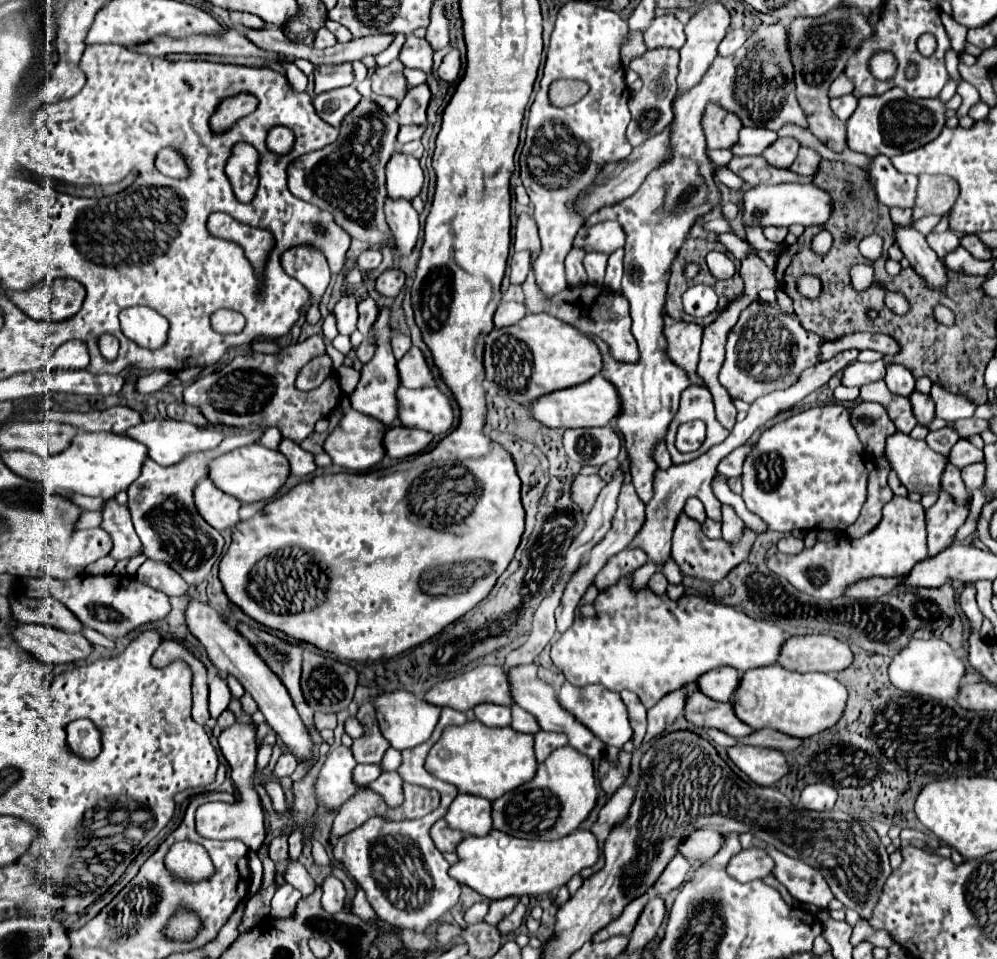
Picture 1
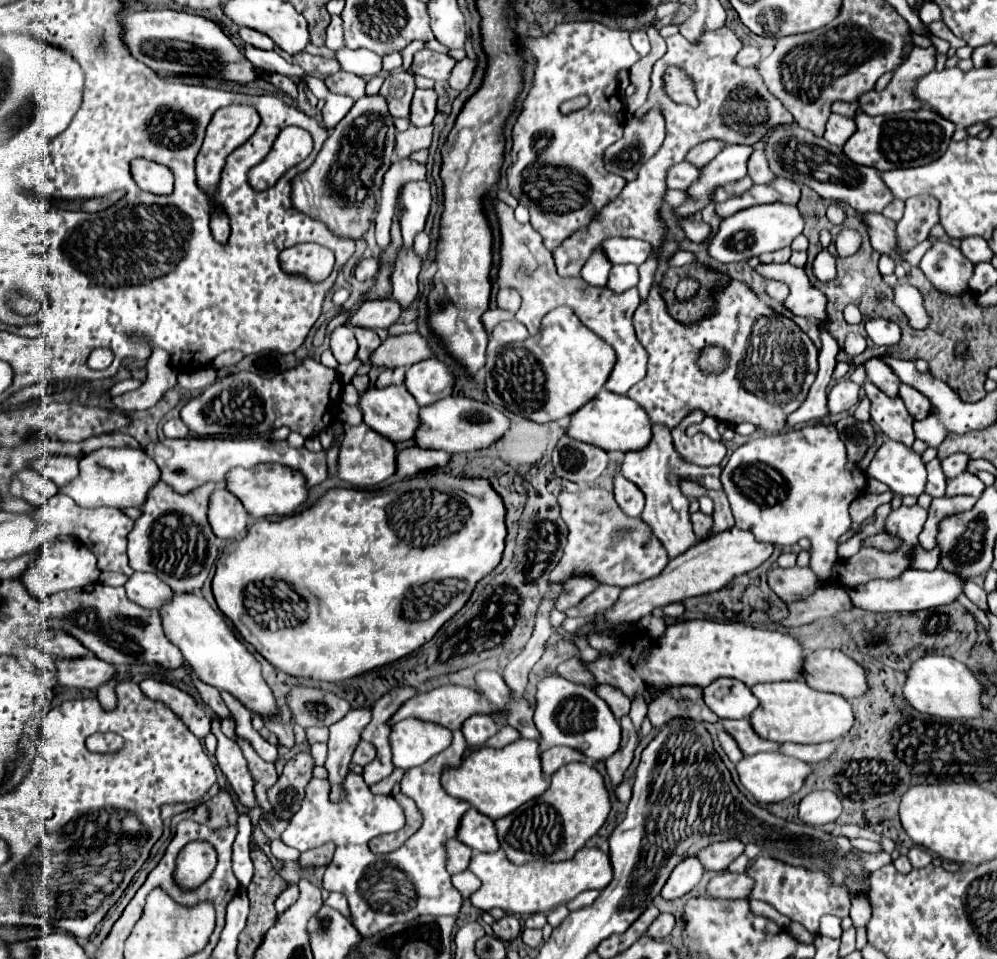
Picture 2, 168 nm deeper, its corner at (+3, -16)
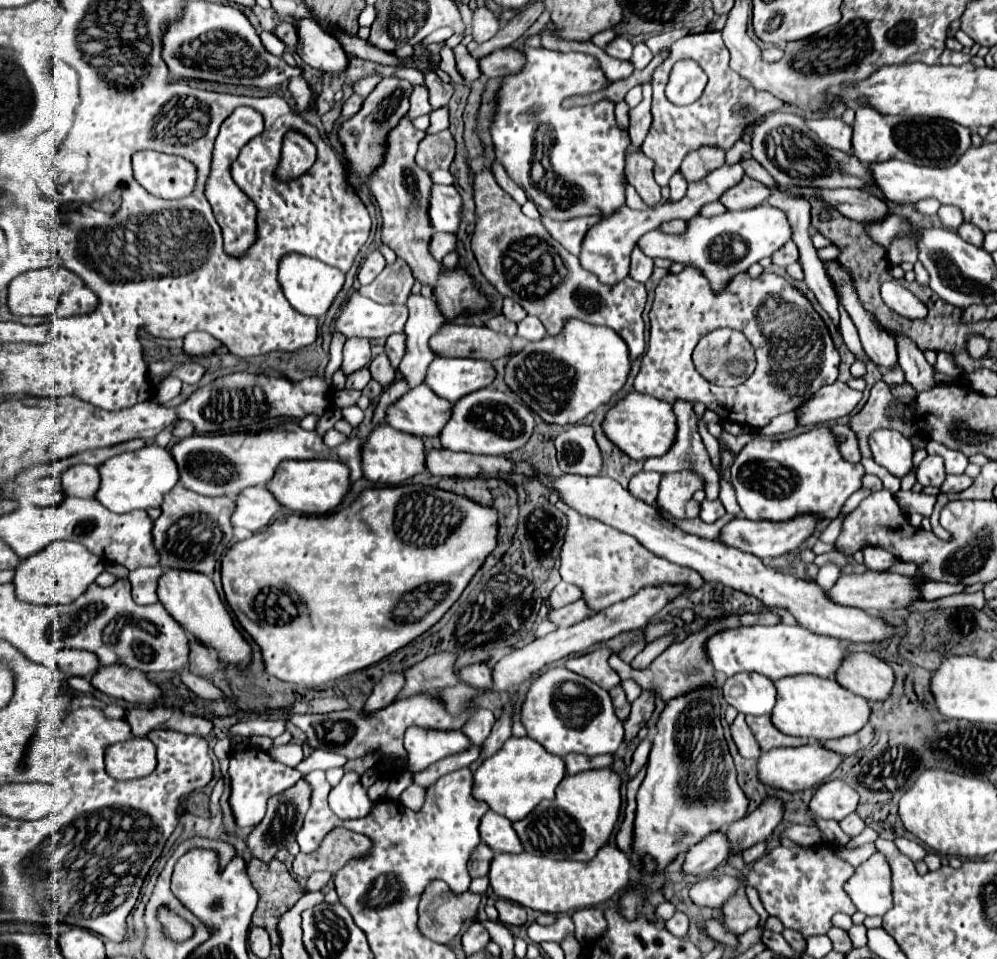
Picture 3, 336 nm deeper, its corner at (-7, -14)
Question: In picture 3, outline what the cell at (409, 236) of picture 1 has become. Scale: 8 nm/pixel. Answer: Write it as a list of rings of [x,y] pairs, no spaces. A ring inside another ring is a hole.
[[[410,294],[406,302],[410,316],[406,322],[406,356],[400,362],[398,370],[408,380],[408,386],[418,386],[424,380],[428,364],[434,360],[430,354],[428,338],[436,334],[436,330],[444,324],[444,316],[440,314],[434,298],[424,298],[422,294]],[[412,364],[416,364],[412,372]]]

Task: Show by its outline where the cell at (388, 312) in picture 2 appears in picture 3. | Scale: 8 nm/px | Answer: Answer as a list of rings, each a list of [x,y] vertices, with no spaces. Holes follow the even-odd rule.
[[[352,294],[340,312],[334,330],[342,332],[346,338],[388,338],[394,332],[404,332],[404,322],[408,318],[406,306],[378,304],[360,294]]]

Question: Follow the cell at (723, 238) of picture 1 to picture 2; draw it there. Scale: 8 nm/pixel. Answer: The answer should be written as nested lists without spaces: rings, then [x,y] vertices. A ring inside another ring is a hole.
[[[760,264],[756,268],[764,278],[774,278],[780,282],[786,282],[790,286],[790,301],[784,301],[783,305],[796,316],[806,316],[812,324],[818,318],[826,318],[826,296],[810,282],[804,268],[792,266],[792,264]]]

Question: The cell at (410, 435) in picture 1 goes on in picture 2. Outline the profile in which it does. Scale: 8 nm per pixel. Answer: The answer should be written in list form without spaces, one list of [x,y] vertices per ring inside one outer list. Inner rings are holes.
[[[412,446],[412,448],[398,452],[398,472],[396,474],[400,478],[408,478],[424,470],[442,468],[448,462],[450,462],[450,454],[446,454],[444,450],[426,450],[420,446]]]

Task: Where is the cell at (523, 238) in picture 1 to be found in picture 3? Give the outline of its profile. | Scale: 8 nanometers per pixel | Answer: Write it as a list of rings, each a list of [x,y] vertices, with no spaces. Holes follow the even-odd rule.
[[[488,168],[474,178],[474,202],[478,222],[472,250],[482,274],[502,296],[514,298],[528,314],[538,316],[548,336],[558,334],[564,320],[578,318],[616,330],[628,344],[632,362],[646,352],[642,320],[646,288],[640,282],[624,278],[614,286],[602,284],[592,272],[580,266],[576,256],[568,254],[568,250],[550,236],[542,220],[530,220],[522,214],[520,204],[496,184]]]

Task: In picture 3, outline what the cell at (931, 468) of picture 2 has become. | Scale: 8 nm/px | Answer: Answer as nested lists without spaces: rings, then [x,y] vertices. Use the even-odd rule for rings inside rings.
[[[926,456],[922,464],[918,466],[916,480],[922,486],[936,486],[940,488],[942,482],[946,480],[946,470],[944,470],[944,460],[940,456]]]

